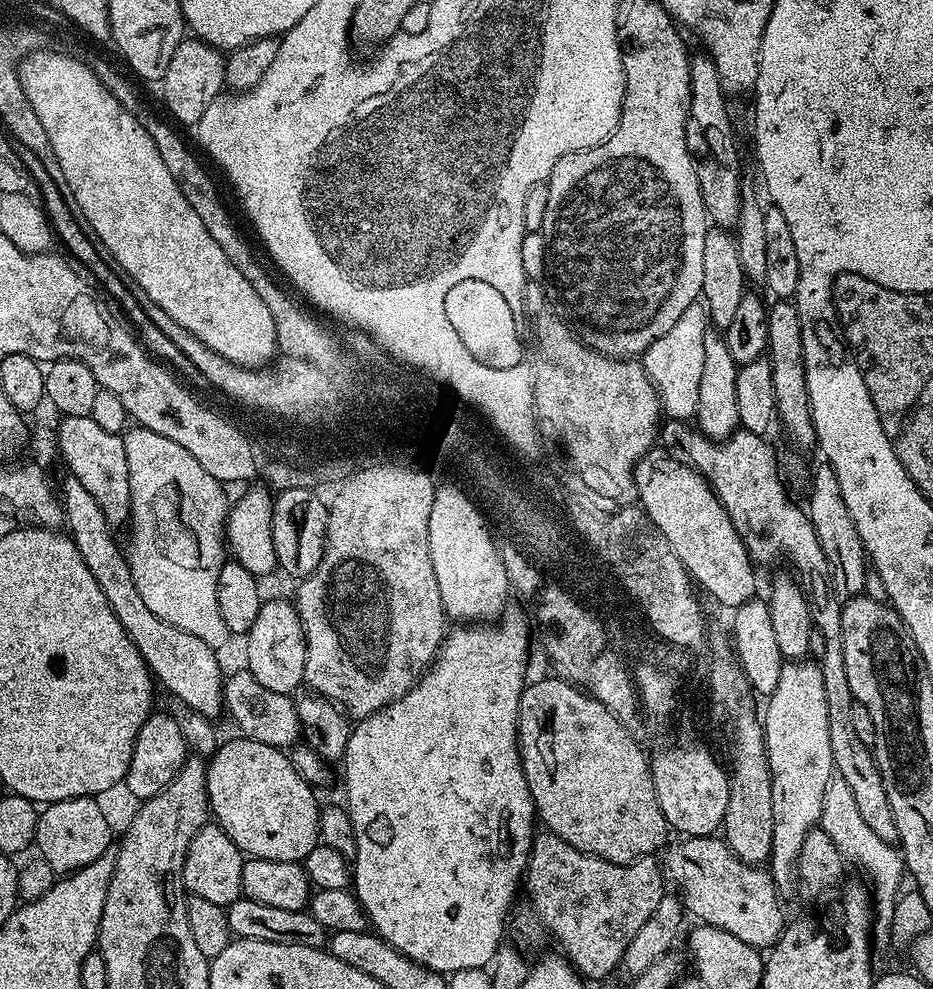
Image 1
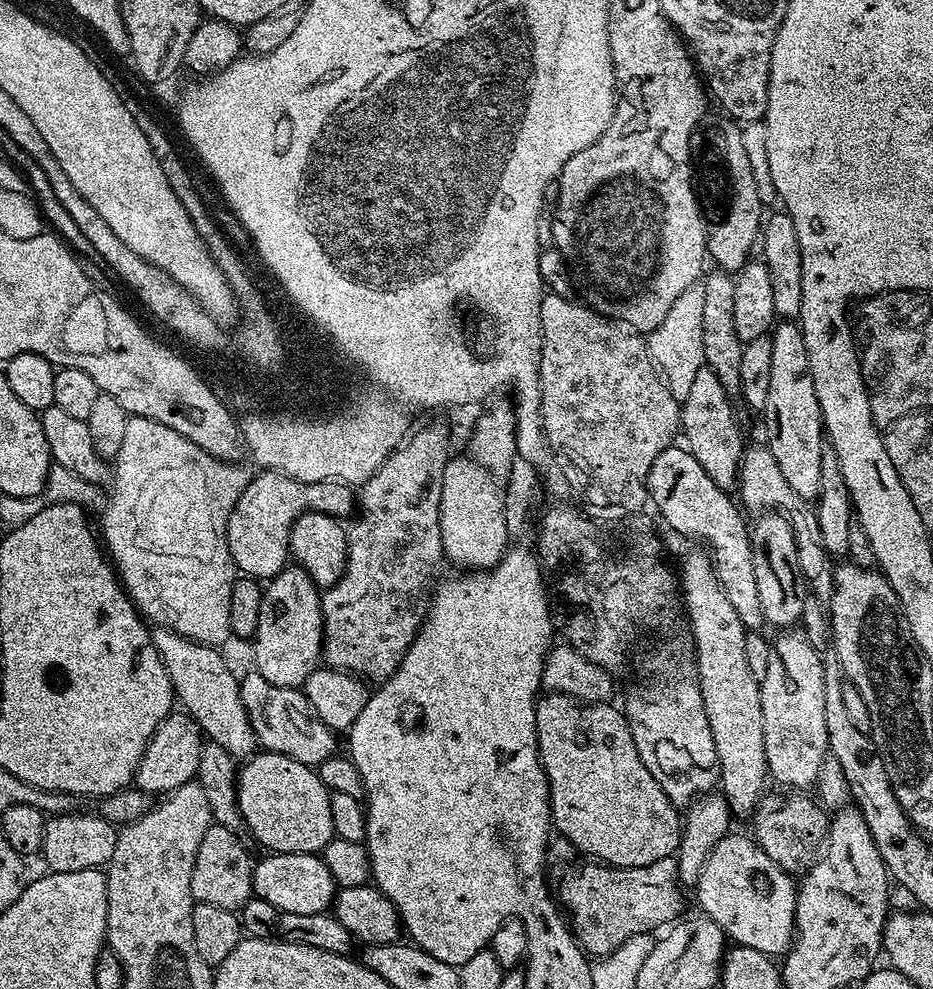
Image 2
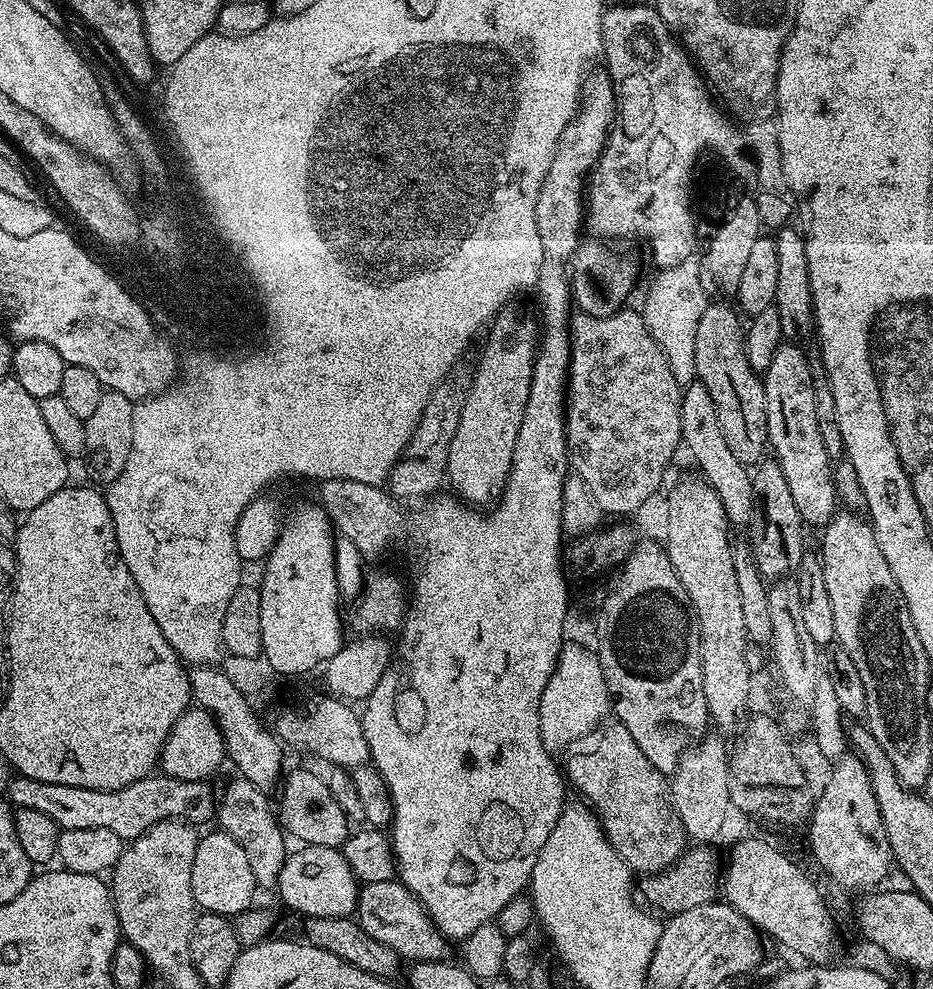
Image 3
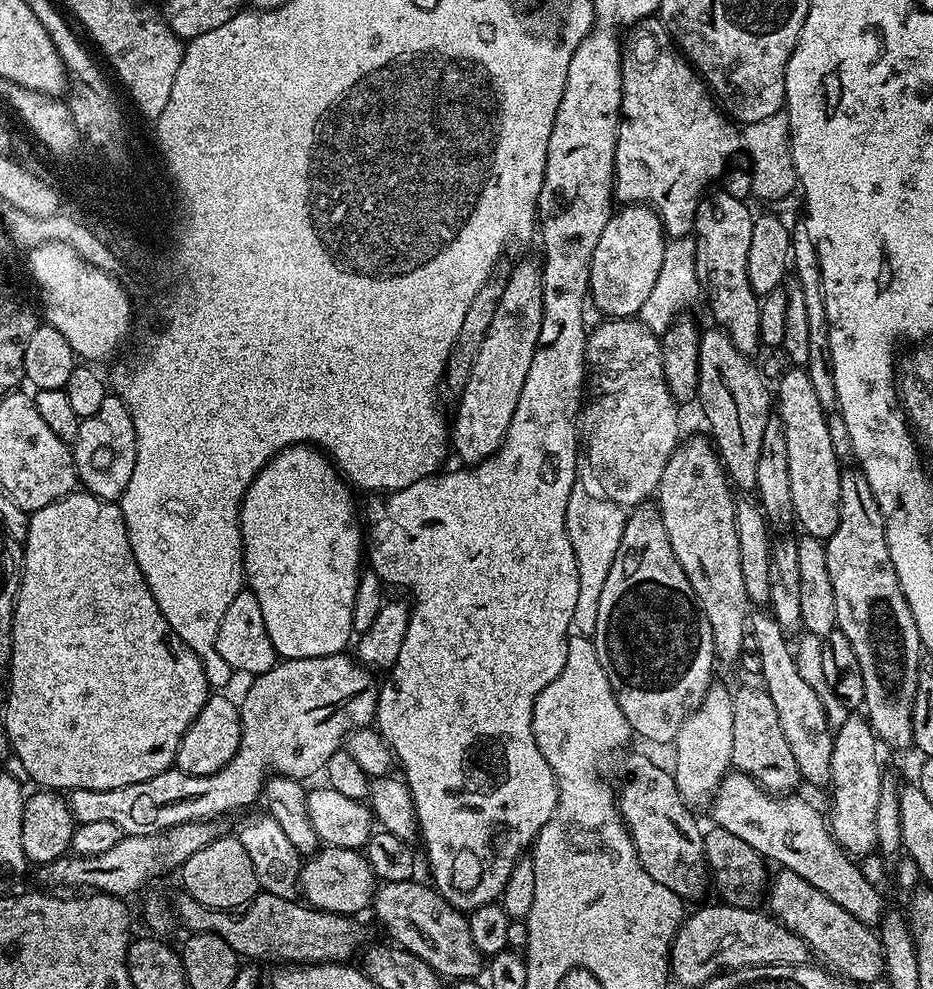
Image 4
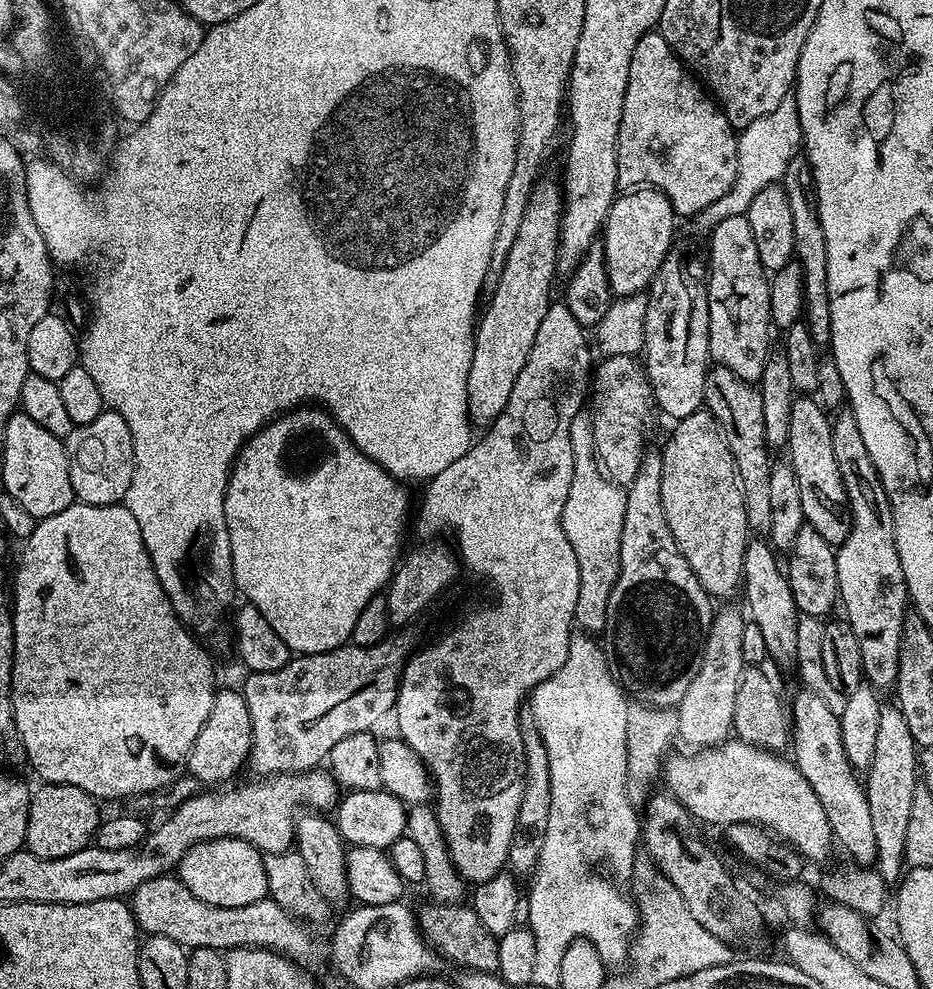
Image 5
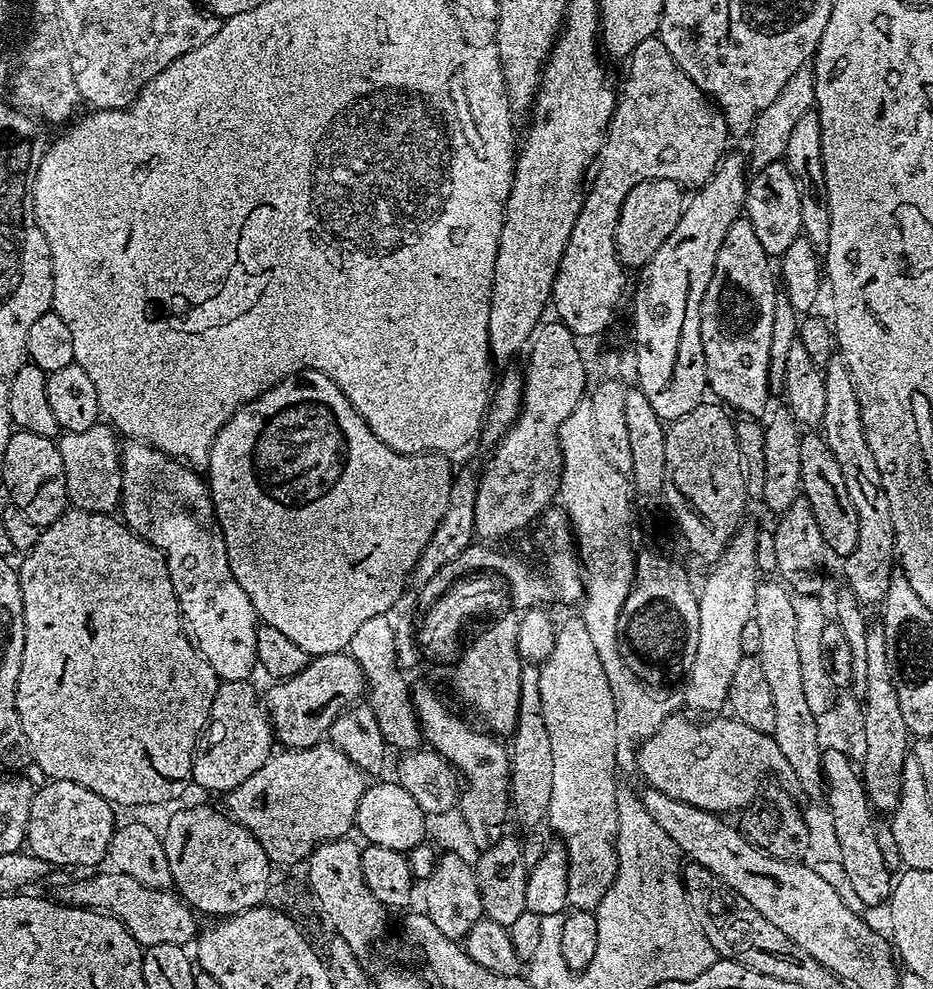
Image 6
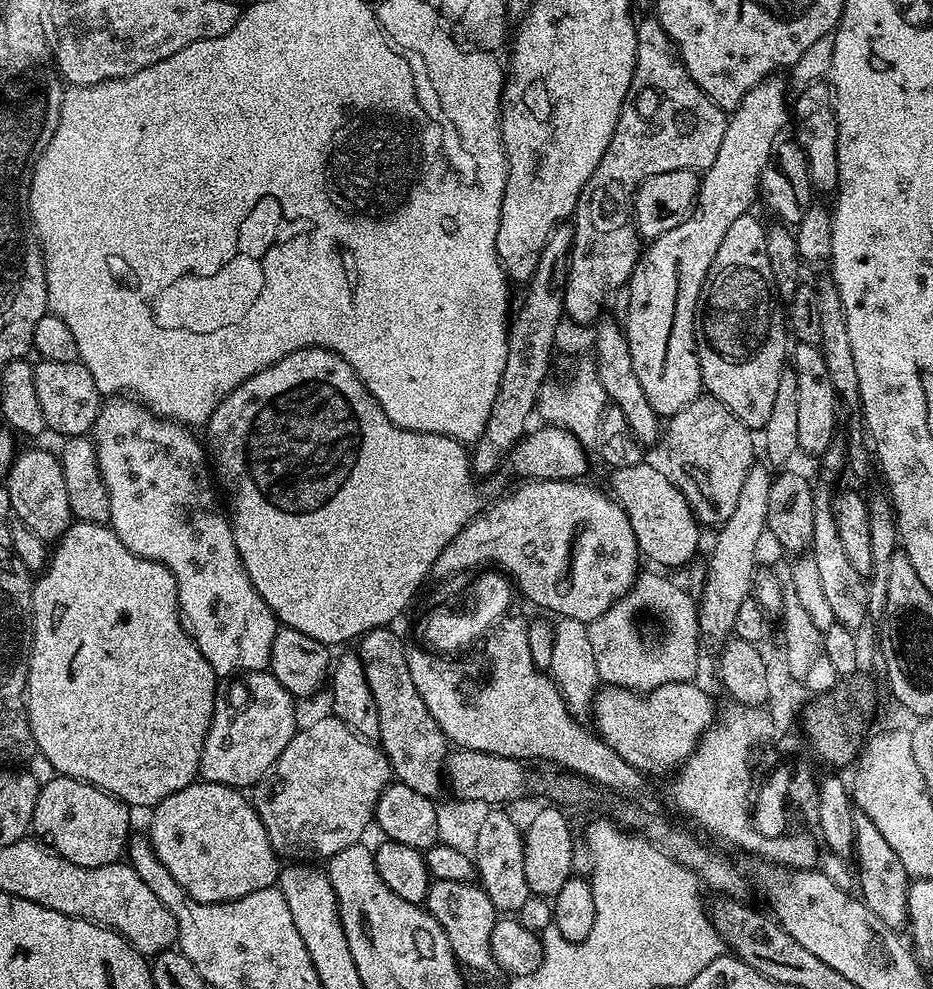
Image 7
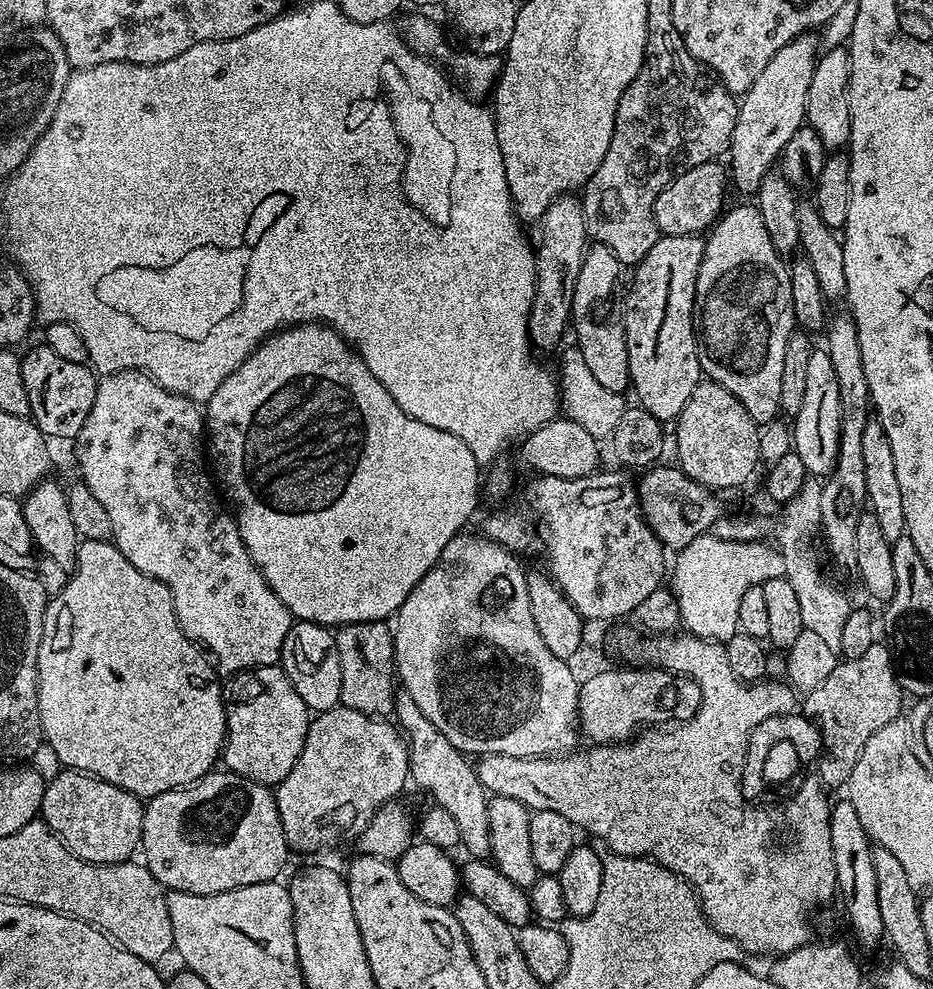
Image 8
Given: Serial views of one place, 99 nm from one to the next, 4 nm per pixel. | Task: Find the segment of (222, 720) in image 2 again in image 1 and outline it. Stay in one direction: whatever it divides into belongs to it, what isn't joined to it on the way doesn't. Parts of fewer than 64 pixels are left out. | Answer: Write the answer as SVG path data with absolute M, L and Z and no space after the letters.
M65 475L64 485L58 488L58 499L64 510L64 524L67 535L72 537L74 546L78 546L78 554L82 554L82 562L94 574L94 582L102 586L102 594L106 594L106 602L110 602L110 610L122 622L122 630L138 646L142 658L148 664L155 683L160 684L179 703L198 710L198 714L216 718L224 712L224 682L220 676L220 660L217 649L211 648L202 638L194 638L194 634L186 634L186 630L178 630L178 626L170 626L170 622L162 622L150 610L146 610L146 602L138 594L138 586L134 586L132 571L123 547L116 545L113 528L106 522L106 514L98 507L98 502L78 482L78 478Z

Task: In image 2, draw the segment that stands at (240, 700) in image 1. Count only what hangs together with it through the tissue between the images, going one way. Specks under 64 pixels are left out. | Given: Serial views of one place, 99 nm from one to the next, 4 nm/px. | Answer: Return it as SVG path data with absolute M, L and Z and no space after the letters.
M249 670L245 676L241 675L239 682L242 706L246 706L246 718L250 718L257 745L263 751L286 754L286 758L294 758L294 762L309 766L319 766L326 762L326 758L337 755L337 733L316 717L315 710L300 688L274 686L274 682L266 682L266 678L262 678L262 674L255 670Z

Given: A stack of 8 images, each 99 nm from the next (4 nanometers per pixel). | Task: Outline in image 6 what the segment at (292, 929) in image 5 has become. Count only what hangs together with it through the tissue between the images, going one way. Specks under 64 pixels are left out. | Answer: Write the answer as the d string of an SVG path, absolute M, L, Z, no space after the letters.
M115 870L88 874L85 880L72 880L64 888L63 899L77 908L93 908L96 912L108 912L130 930L130 934L144 948L158 946L162 942L191 945L197 939L197 913L189 908L175 891L147 888L142 882L134 882L130 874Z

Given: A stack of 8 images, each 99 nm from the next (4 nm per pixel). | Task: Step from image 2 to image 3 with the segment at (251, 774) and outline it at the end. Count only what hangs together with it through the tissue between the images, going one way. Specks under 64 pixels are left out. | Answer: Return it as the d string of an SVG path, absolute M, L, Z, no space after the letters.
M300 768L283 777L279 785L280 808L278 804L278 819L285 833L300 839L301 845L313 844L314 846L330 846L343 849L350 831L348 815L334 802L334 794L330 794L328 781L323 775L315 776L312 772Z

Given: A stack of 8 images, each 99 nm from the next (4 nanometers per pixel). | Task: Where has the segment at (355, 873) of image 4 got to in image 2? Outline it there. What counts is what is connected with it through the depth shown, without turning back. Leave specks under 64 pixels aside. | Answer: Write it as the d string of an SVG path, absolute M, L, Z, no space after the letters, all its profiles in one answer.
M274 852L265 857L265 860L257 859L252 869L255 899L270 902L270 906L290 914L318 914L331 909L338 885L330 870L326 870L323 855L315 852Z

